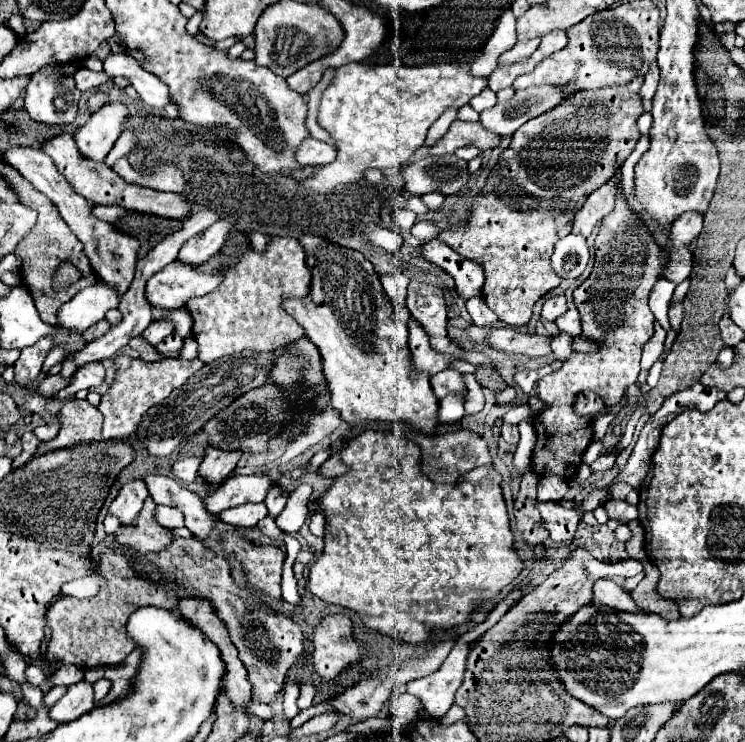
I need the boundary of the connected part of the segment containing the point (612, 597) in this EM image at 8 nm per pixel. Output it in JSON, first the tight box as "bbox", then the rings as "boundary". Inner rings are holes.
{"bbox":[595,580,641,612],"boundary":[[[597,580],[595,582],[595,606],[609,606],[613,610],[623,610],[623,612],[641,612],[641,608],[635,604],[635,600],[619,588],[613,580]]]}

